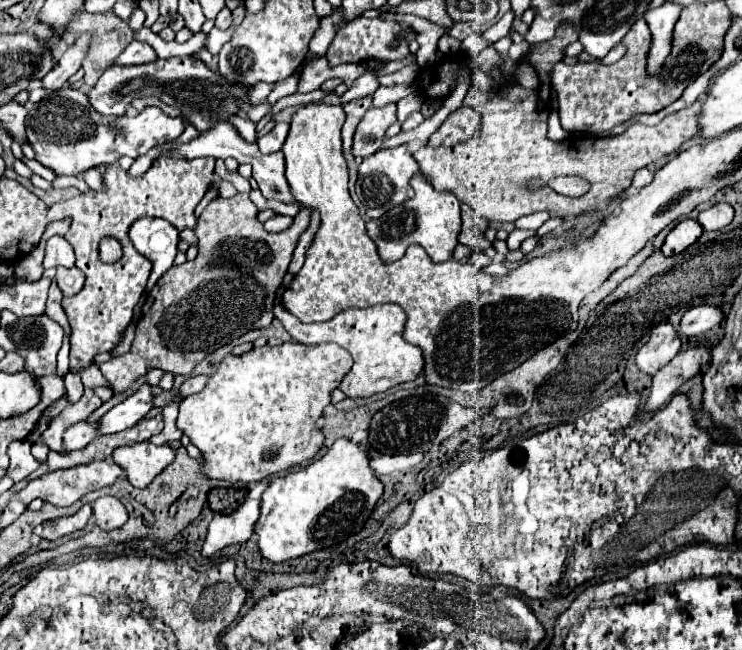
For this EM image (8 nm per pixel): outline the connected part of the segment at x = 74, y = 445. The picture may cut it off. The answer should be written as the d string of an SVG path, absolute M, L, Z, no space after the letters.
M80 421L64 433L64 451L74 451L86 447L92 439L98 437L98 421Z

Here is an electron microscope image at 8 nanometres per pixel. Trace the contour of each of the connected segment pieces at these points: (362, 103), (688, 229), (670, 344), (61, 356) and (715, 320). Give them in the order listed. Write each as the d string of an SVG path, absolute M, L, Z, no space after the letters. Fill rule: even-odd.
M364 97L364 99L352 101L352 103L348 103L348 105L344 107L344 111L346 111L346 123L344 123L344 127L342 127L344 151L346 151L346 147L348 147L348 151L352 151L354 131L356 131L356 127L358 127L358 123L360 123L360 119L364 117L364 113L370 109L370 105L372 105L372 97ZM346 139L350 139L350 141L346 143Z
M684 219L680 221L672 231L670 235L666 237L664 245L662 245L662 253L666 257L674 255L674 253L682 253L684 249L688 249L692 243L696 243L702 235L702 227L698 221L694 219Z
M662 323L654 327L650 339L636 355L638 369L644 371L646 375L654 375L660 367L664 367L670 359L676 357L676 353L680 351L680 345L682 345L680 335L672 325Z
M64 335L63 345L57 356L57 373L59 377L64 377L64 375L68 372L69 352L70 352L69 337L67 335Z
M698 305L698 307L692 307L690 311L684 313L684 317L678 325L678 331L684 337L696 337L696 335L706 333L708 329L716 327L722 321L722 317L724 317L724 313L720 307Z

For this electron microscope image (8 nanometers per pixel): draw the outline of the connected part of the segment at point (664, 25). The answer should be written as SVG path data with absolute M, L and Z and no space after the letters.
M668 1L656 9L650 9L644 15L644 19L652 31L652 49L654 49L648 53L648 61L646 61L648 75L658 75L662 69L662 63L670 55L668 49L672 47L672 31L680 17L680 11L682 11L680 5Z

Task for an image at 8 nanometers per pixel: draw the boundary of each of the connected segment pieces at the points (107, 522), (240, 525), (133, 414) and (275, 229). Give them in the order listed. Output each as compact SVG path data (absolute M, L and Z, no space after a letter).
M106 495L106 497L96 499L92 503L92 509L94 509L96 525L100 525L104 531L118 529L118 527L122 527L128 521L126 507L122 505L120 499L116 499L112 495Z
M246 499L234 513L214 513L204 539L202 555L214 555L228 545L244 543L254 535L254 523L260 515L260 499Z
M150 383L140 385L140 389L124 399L122 403L114 405L102 419L100 419L100 433L102 435L112 435L118 431L124 431L138 423L146 413L152 409L154 403L154 391Z
M276 215L276 217L272 217L272 219L268 219L268 221L264 223L264 229L270 231L270 233L280 233L280 231L286 231L292 221L294 221L294 219L288 217L288 215Z

